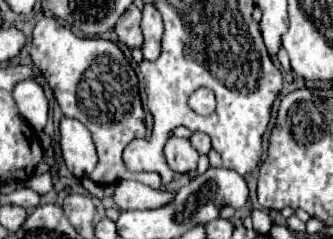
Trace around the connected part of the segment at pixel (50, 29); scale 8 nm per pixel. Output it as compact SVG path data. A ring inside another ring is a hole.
M44 17L34 29L30 55L54 91L62 113L66 117L76 117L92 133L98 151L98 165L94 173L90 173L90 179L104 187L122 179L136 179L144 185L150 185L152 189L162 189L162 181L156 173L132 173L122 161L124 147L132 139L146 135L146 123L138 95L136 73L118 45L106 39L78 37L54 17Z

